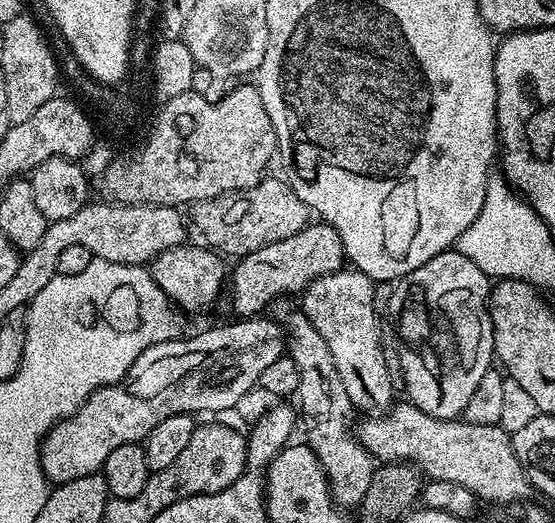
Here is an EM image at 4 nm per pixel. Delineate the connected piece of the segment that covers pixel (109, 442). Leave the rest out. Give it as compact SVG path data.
M267 315L250 316L247 318L233 319L233 324L220 324L217 328L208 328L205 332L200 332L197 336L185 335L183 338L173 338L166 342L158 342L151 344L146 350L142 350L142 354L138 354L138 358L130 366L130 370L124 376L119 384L108 384L105 388L94 390L90 394L90 398L86 398L86 402L82 402L82 406L74 413L73 416L67 416L65 420L59 420L58 423L48 433L45 434L43 442L40 443L40 461L42 462L42 470L44 477L53 485L65 484L66 482L74 482L74 478L82 478L83 476L97 475L103 469L106 458L110 458L113 450L118 450L118 446L126 446L127 444L138 444L148 437L150 430L154 430L154 426L158 426L158 422L162 422L168 416L174 414L197 414L196 412L224 412L227 408L232 408L248 391L259 385L262 373L270 367L273 362L278 362L278 358L285 355L286 337L283 328L275 319L267 320Z

